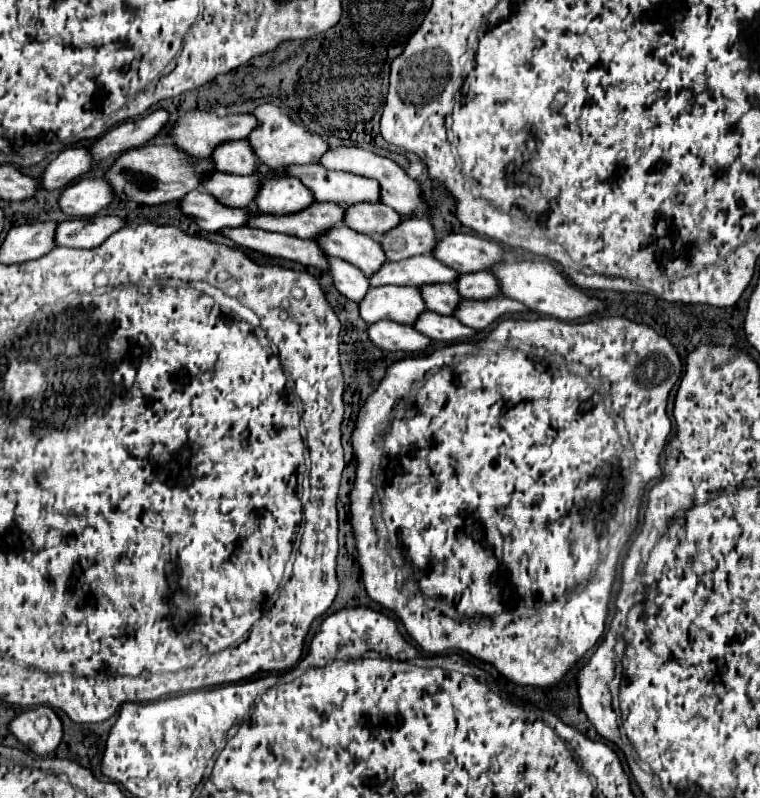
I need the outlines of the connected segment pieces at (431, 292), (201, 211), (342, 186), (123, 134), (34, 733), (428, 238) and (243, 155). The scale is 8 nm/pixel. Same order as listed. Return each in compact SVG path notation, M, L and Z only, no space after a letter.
M428 285L422 287L422 297L428 311L436 311L440 315L454 315L456 307L462 301L462 295L454 285Z
M204 191L188 193L182 199L180 209L190 215L200 229L214 233L222 229L246 227L254 215L262 213L258 207L226 207L214 195L208 195Z
M290 165L286 171L300 179L314 193L316 201L332 201L340 205L380 203L380 185L376 179L344 171L328 171L322 165Z
M156 109L154 113L142 117L142 119L132 119L126 121L114 129L110 129L104 137L100 137L92 145L92 153L96 159L106 159L110 155L118 155L136 147L146 145L152 141L168 123L170 113L166 109Z
M46 705L24 711L8 727L28 749L42 757L52 753L62 741L62 721Z
M426 217L404 219L382 239L382 249L388 261L402 261L416 255L428 255L436 247L436 233Z
M246 139L216 147L210 159L214 161L218 171L232 173L232 175L252 175L260 165L256 153L252 151L252 145Z

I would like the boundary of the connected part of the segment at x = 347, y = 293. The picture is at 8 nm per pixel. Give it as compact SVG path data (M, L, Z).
M328 257L328 263L330 263L330 275L334 279L336 289L344 297L360 303L360 299L364 299L364 295L370 289L368 277L358 267L352 267L348 261L342 261L342 259L336 259L336 257Z

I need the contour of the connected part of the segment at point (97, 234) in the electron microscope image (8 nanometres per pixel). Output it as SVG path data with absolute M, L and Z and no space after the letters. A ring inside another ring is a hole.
M90 217L90 219L70 219L58 225L56 229L56 245L76 247L76 249L92 249L106 241L116 229L122 229L126 221L122 217Z

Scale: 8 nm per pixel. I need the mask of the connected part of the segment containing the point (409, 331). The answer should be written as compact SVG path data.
M392 321L374 323L374 325L370 325L368 333L370 333L372 343L384 351L418 353L418 351L426 351L432 343L432 339L422 335L414 327L392 323Z

